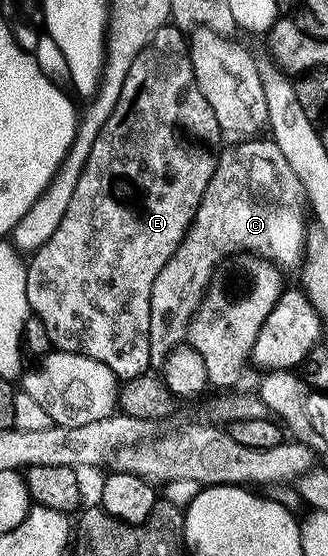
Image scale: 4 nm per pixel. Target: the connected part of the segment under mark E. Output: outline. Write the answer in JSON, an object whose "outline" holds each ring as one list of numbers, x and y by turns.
{"outline":[[167,24,163,28,159,28,159,32,155,32,155,36,151,36,151,40,143,48,143,52,139,52,139,56,135,56,135,64,131,64,131,72,127,72,127,80,123,80,123,92,119,92,119,100,115,104,111,116,107,116,107,124,103,124,99,136,95,136,95,144,91,144,91,156,87,156,87,160,83,164,85,171,78,176,77,183,71,186,71,204,67,204,67,212,63,212,63,220,59,224,55,236,51,236,51,240,47,240,47,244,43,244,35,251,30,257,33,259,28,259,26,296,30,311,35,316,37,313,37,318,41,321,46,336,49,337,50,347,72,354,91,356,91,360,99,360,103,364,107,364,107,368,111,368,111,372,121,380,138,377,150,369,148,312,152,284,184,240,193,217,196,215,196,210,200,206,200,198,216,168,217,159,214,151,209,151,199,139,193,138,197,126,216,127,215,112,211,112,203,92,199,92,197,87,195,72,189,59,189,43,186,35,174,24]]}

